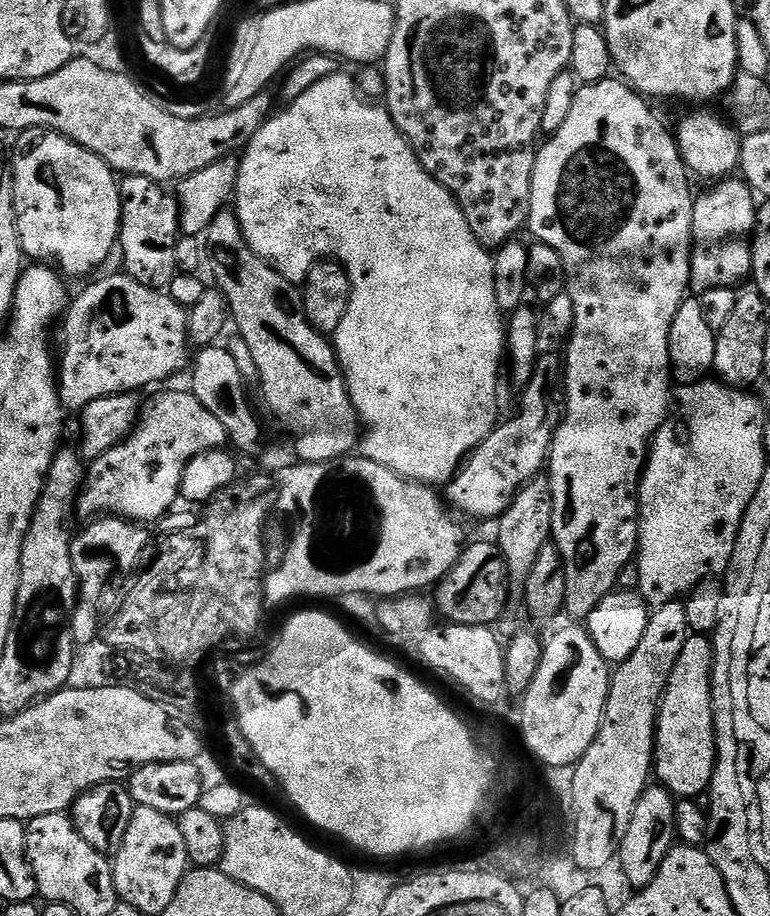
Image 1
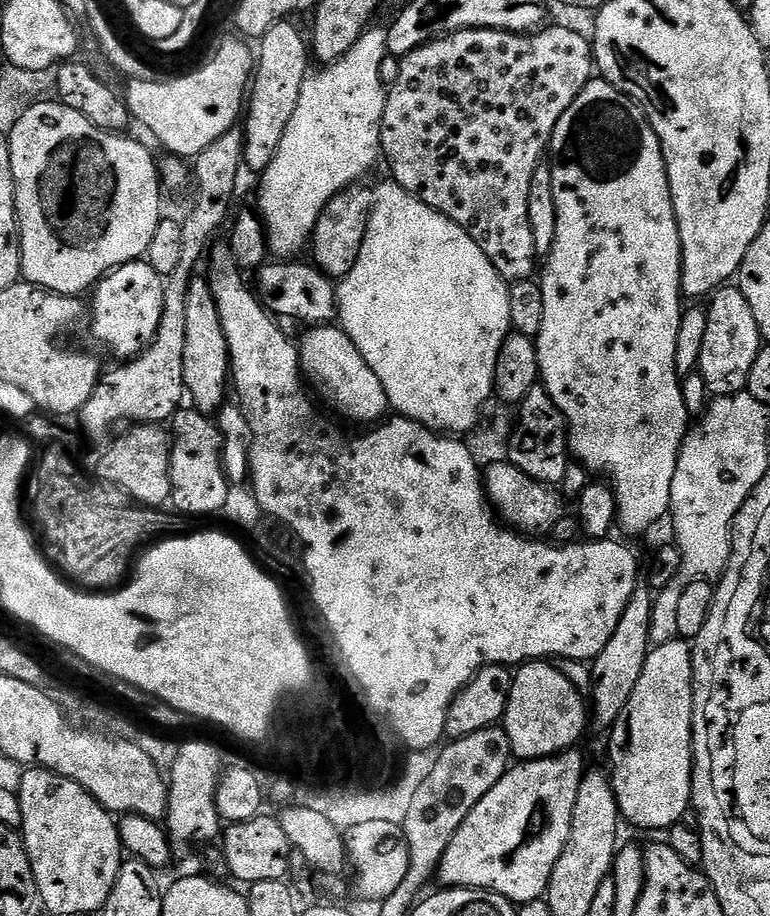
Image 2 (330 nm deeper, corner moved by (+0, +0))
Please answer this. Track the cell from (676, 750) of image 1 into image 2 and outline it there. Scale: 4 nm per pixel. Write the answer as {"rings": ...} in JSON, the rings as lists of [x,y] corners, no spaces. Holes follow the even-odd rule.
{"rings":[[[677,638],[655,645],[634,692],[607,733],[616,808],[636,828],[667,830],[689,815],[692,802],[692,644]]]}

